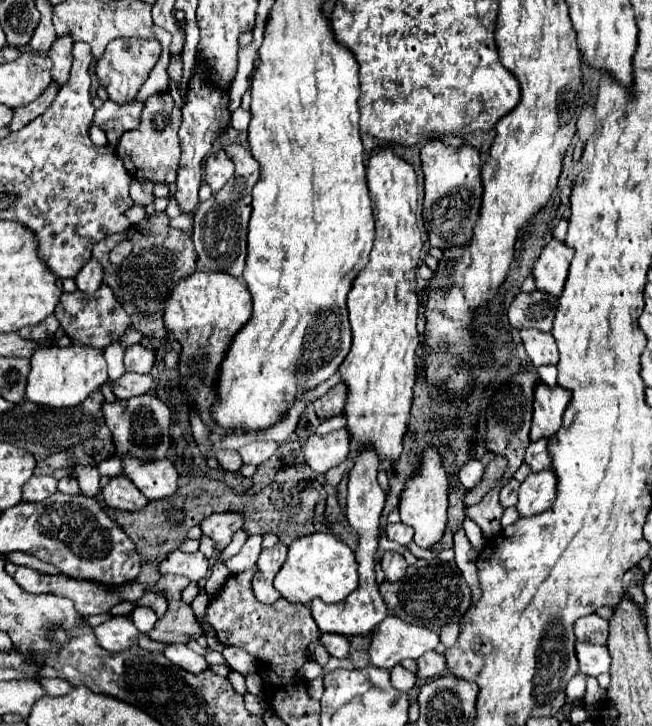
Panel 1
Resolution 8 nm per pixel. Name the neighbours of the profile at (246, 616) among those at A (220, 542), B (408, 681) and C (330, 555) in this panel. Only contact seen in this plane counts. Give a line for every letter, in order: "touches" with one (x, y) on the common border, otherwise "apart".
A: apart
B: apart
C: touches (293, 603)

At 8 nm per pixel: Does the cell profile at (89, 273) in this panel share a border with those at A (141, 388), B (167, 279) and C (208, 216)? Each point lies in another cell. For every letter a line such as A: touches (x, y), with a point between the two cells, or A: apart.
A: apart
B: touches (101, 268)
C: apart

